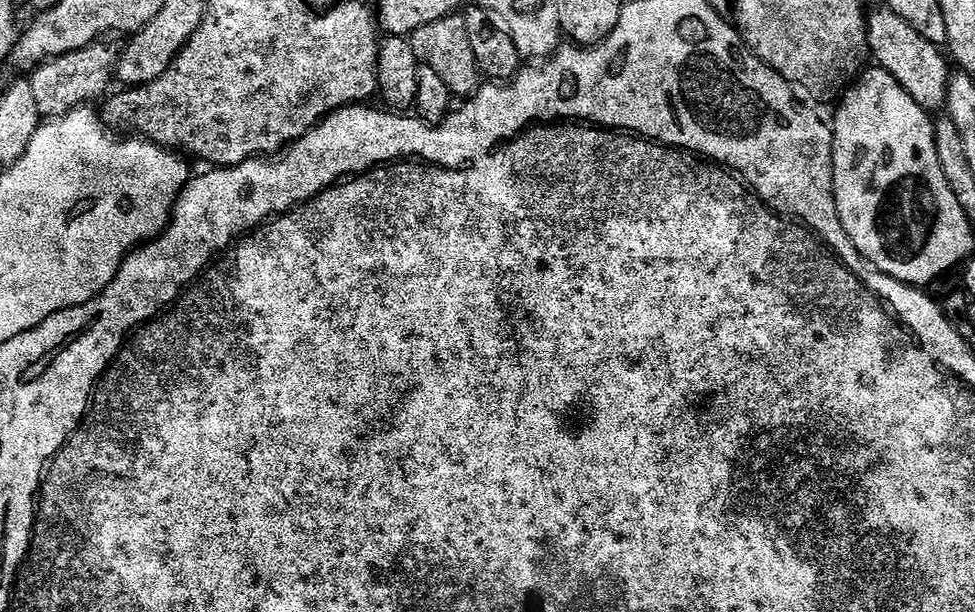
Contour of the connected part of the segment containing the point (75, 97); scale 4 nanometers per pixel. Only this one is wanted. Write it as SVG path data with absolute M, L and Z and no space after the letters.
M97 42L77 52L53 56L44 64L31 69L27 79L30 82L30 90L34 92L34 102L38 104L41 117L64 116L75 108L96 102L92 100L99 101L109 91L108 83L113 83L116 62L122 48L119 43L108 43L112 42Z

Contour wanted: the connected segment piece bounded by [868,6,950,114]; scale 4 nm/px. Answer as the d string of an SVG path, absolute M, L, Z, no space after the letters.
M880 6L876 13L868 16L868 50L871 59L886 69L896 79L898 86L902 86L902 90L906 90L906 94L910 94L910 98L914 98L914 102L918 102L918 106L922 106L925 112L936 114L939 108L941 111L947 105L950 64L945 53L937 45L922 38L922 34L918 34L910 22L902 22L902 18L898 18L898 14L891 12L887 6Z

